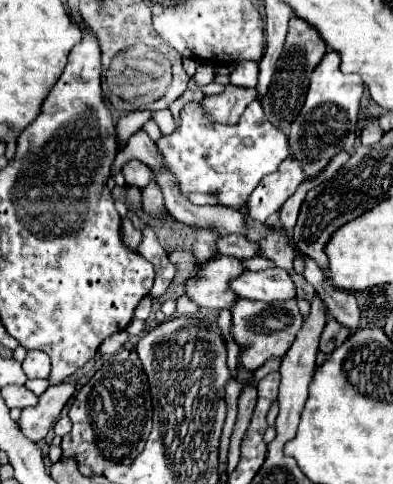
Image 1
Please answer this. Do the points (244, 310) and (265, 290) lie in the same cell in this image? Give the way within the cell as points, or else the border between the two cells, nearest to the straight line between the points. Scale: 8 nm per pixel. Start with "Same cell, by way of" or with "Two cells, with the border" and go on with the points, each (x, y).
Two cells, with the border (238, 299), (244, 299), (249, 301), (264, 301), (265, 303), (272, 303), (282, 300), (292, 300), (292, 298), (296, 296)

